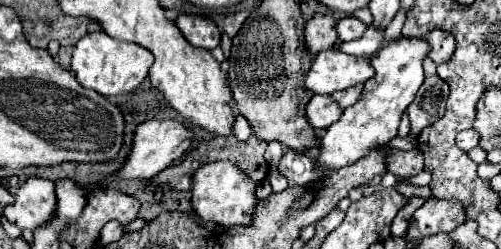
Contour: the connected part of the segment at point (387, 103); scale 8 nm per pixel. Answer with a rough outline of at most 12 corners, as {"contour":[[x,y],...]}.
{"contour":[[425,40],[371,58],[375,76],[321,138],[339,170],[397,136],[423,84]]}

